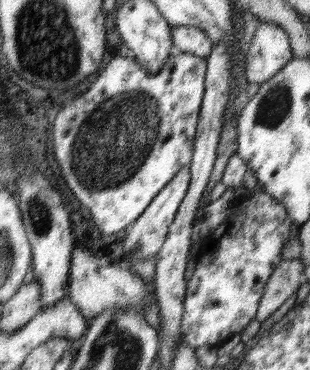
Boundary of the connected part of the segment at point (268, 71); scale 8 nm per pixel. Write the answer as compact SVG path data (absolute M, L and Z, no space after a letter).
M260 22L246 55L246 76L249 83L261 85L271 80L291 59L287 33L274 22Z

